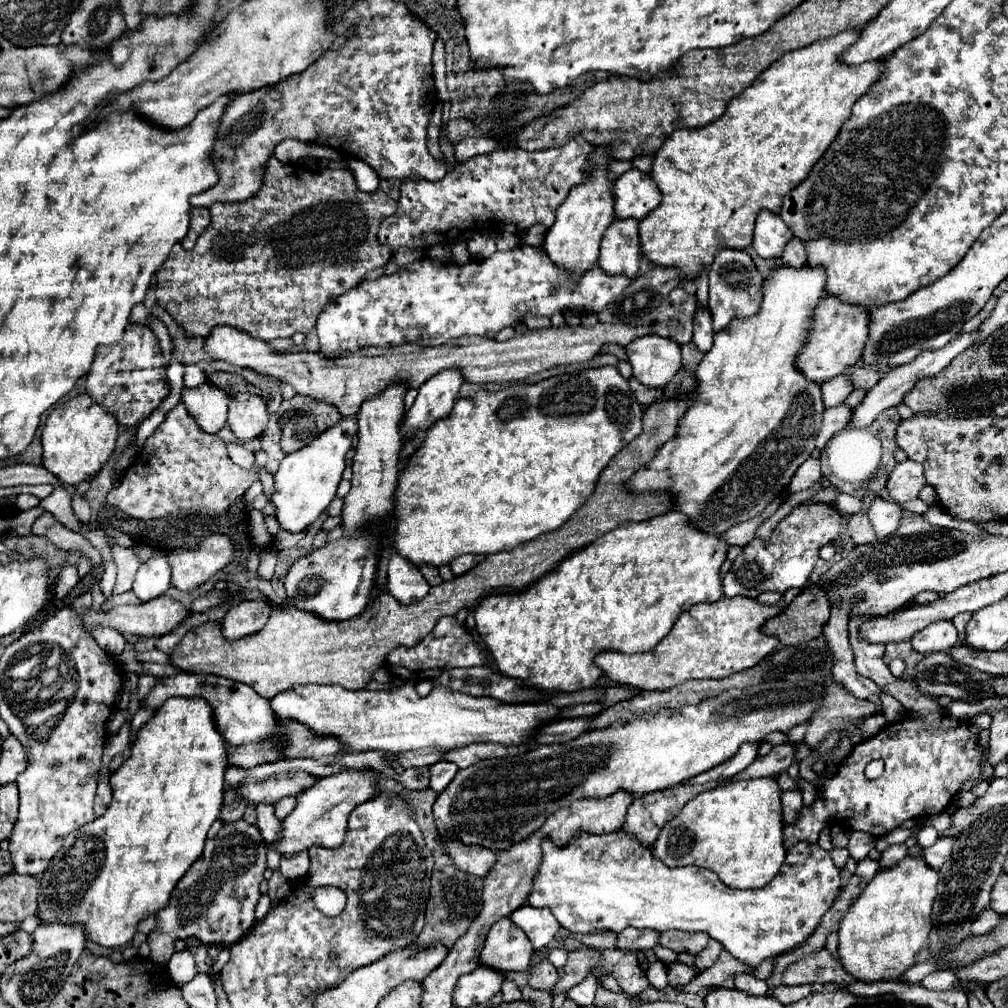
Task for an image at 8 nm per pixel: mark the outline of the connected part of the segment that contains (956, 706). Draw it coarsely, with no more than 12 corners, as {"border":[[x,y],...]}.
{"border":[[953,700],[948,714],[957,720],[983,713],[978,706]]}

